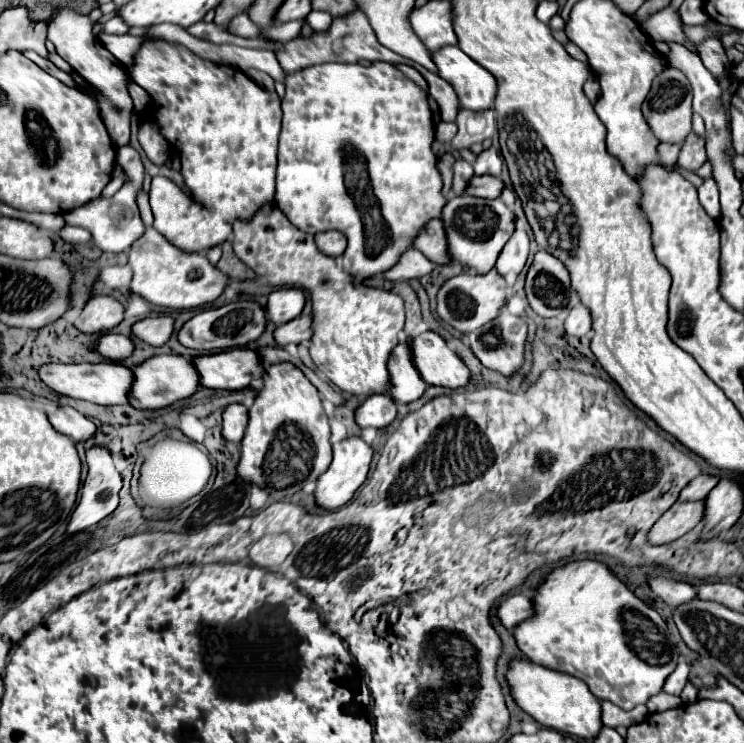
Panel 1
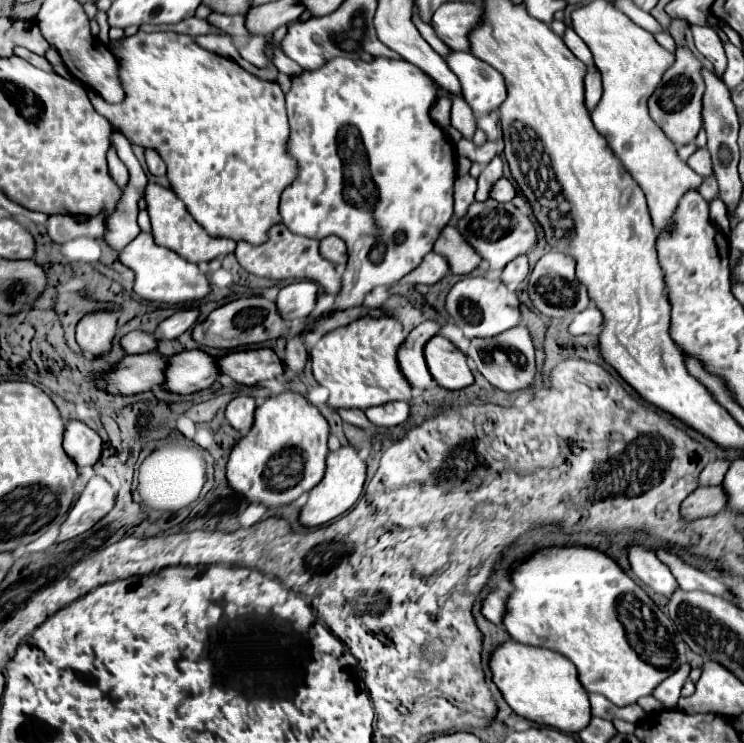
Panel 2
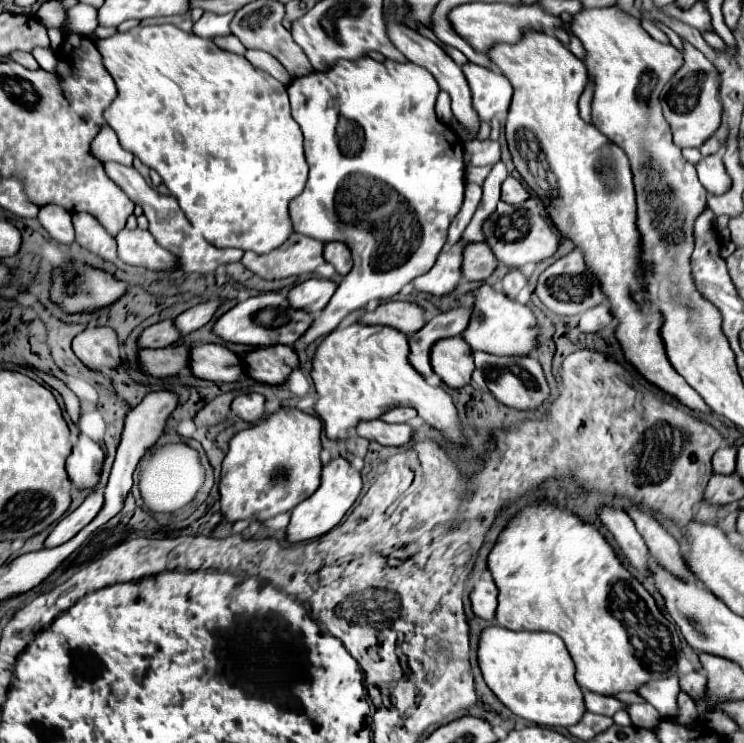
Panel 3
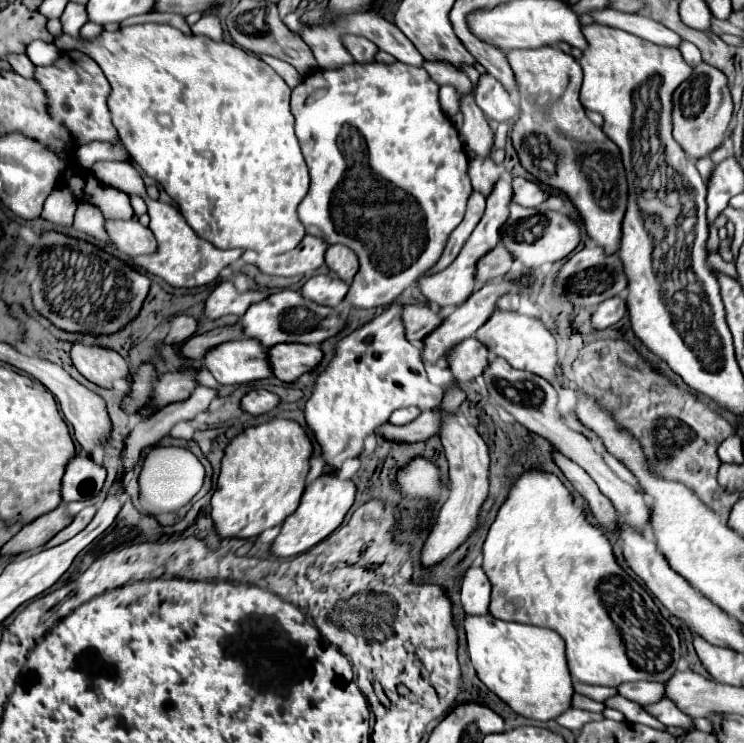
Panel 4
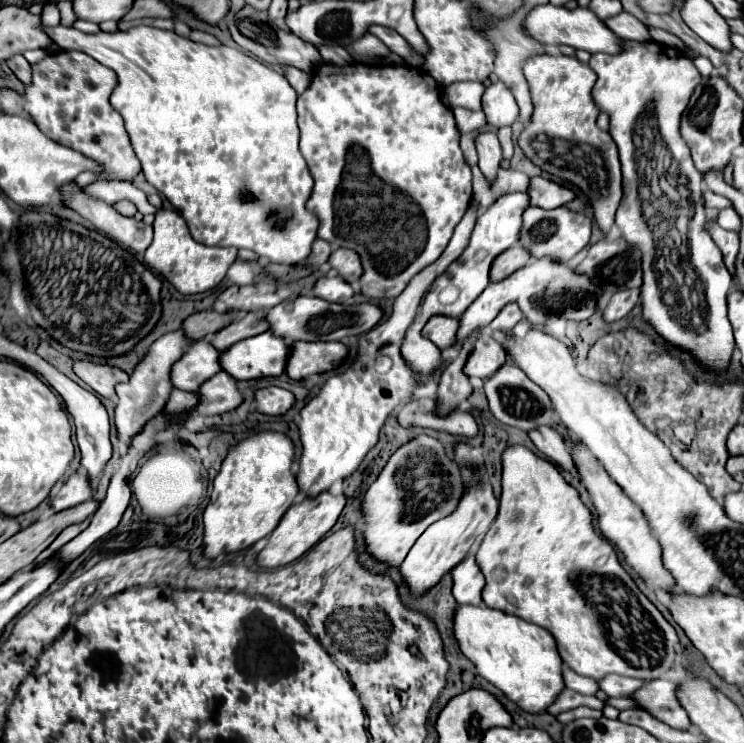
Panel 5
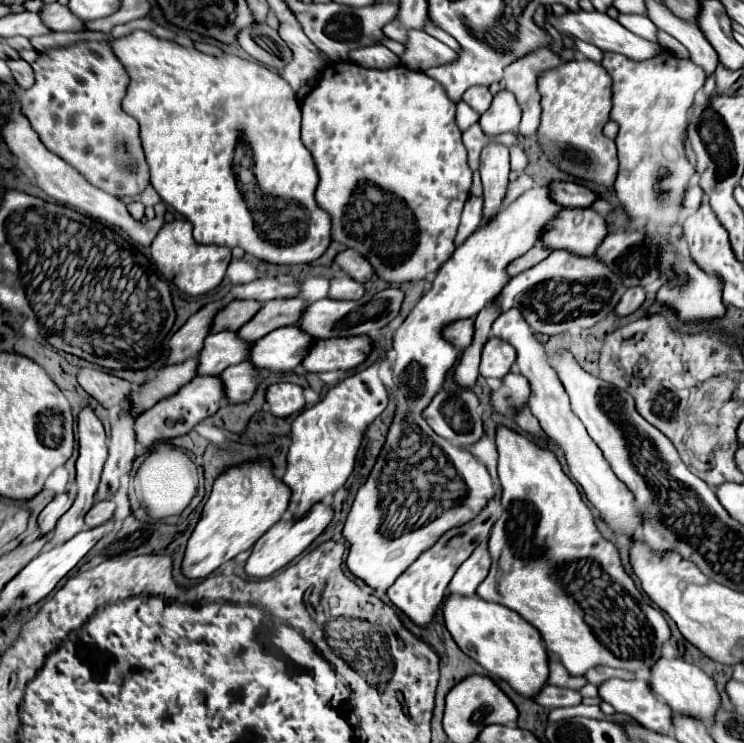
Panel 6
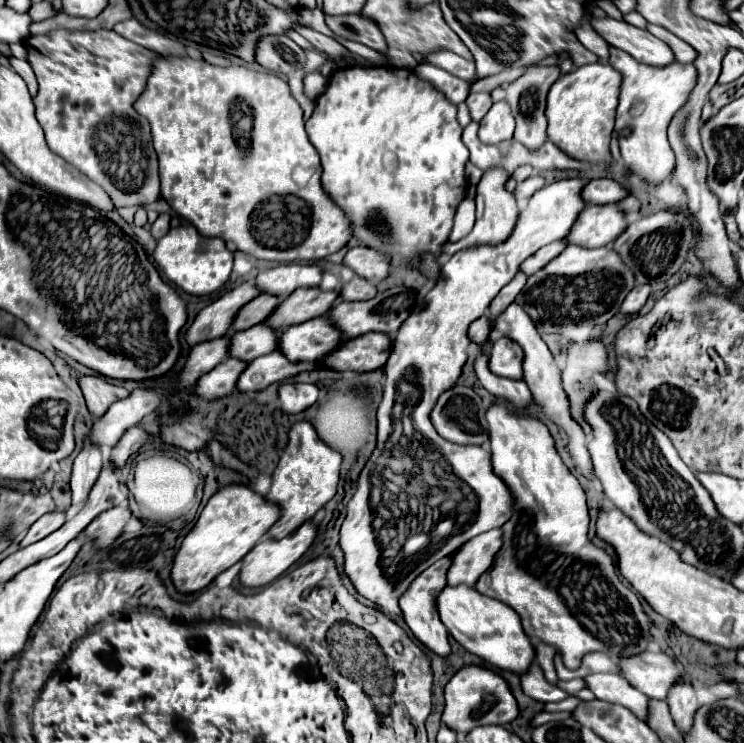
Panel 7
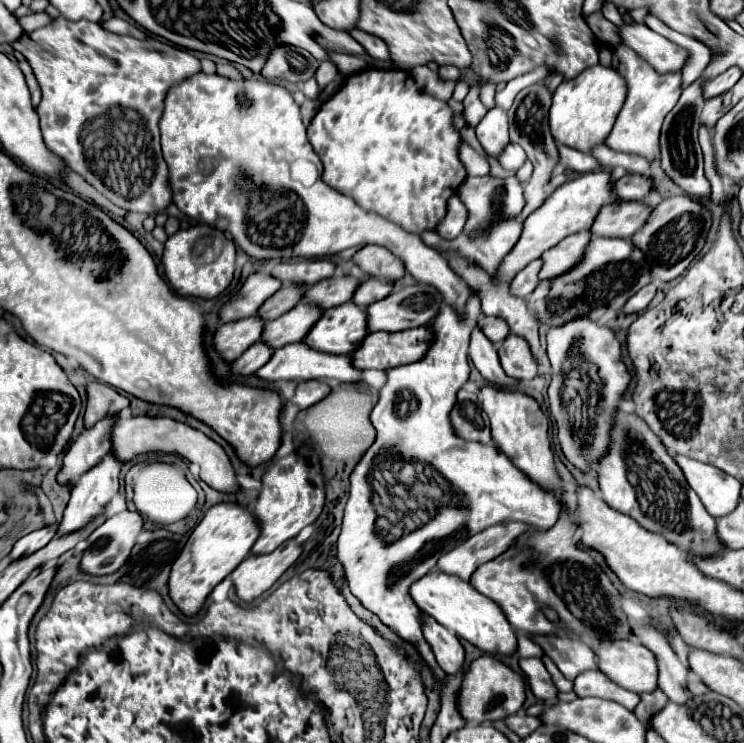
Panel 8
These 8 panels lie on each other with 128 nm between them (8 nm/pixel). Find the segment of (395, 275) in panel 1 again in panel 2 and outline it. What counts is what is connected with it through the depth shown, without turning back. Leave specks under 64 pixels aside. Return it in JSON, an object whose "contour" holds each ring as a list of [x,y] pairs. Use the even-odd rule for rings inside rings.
{"contour":[[[430,252],[422,260],[422,264],[414,272],[410,272],[402,282],[406,282],[406,284],[428,284],[430,286],[430,284],[440,282],[448,274],[448,270],[450,270],[448,260],[436,252]]]}

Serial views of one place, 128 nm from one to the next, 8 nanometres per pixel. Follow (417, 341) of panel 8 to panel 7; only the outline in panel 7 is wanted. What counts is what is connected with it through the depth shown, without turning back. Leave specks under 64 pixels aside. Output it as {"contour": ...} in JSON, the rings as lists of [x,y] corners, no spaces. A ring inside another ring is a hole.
{"contour":[[[364,334],[342,342],[338,350],[334,350],[328,358],[322,360],[324,366],[332,370],[354,370],[354,372],[370,372],[378,370],[386,364],[390,356],[390,338],[386,334]]]}

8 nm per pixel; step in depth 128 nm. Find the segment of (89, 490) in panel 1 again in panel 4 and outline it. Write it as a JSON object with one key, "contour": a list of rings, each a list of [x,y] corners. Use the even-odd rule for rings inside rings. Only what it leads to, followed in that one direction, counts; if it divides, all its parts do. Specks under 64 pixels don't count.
{"contour":[[[82,510],[80,514],[76,514],[74,516],[74,522],[70,524],[70,526],[66,526],[64,530],[60,530],[44,548],[52,548],[52,546],[58,546],[58,544],[62,544],[62,542],[66,542],[66,540],[70,540],[72,536],[76,536],[78,532],[82,532],[88,524],[90,524],[90,520],[94,518],[94,514],[96,514],[96,510]]]}

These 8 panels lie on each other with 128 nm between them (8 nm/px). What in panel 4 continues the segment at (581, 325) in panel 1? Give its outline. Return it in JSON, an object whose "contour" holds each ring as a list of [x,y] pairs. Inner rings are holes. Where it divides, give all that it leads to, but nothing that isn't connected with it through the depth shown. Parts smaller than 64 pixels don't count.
{"contour":[[[620,296],[608,298],[596,306],[596,310],[592,314],[592,326],[594,328],[608,328],[608,326],[616,324],[626,314],[626,310],[628,310],[628,306],[626,306],[624,298],[620,298]]]}

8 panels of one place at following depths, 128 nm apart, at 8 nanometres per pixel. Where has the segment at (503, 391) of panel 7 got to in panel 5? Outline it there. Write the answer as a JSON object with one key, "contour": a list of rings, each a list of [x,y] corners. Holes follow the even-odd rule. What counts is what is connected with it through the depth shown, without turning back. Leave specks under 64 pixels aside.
{"contour":[[[534,428],[532,432],[528,432],[528,436],[530,436],[530,440],[534,442],[534,446],[536,446],[546,458],[550,458],[552,462],[560,464],[560,466],[566,468],[568,472],[576,474],[572,456],[568,454],[568,450],[566,450],[566,446],[564,446],[564,440],[558,436],[556,430],[552,430],[552,428]]]}

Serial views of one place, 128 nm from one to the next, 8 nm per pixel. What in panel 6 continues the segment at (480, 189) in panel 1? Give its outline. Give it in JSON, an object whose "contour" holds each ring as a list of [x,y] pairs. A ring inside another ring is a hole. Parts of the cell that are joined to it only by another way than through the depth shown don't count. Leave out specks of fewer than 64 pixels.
{"contour":[[[556,182],[556,184],[552,184],[552,200],[556,200],[564,208],[568,208],[568,206],[586,208],[598,200],[598,194],[594,194],[592,190],[588,190],[582,184]]]}

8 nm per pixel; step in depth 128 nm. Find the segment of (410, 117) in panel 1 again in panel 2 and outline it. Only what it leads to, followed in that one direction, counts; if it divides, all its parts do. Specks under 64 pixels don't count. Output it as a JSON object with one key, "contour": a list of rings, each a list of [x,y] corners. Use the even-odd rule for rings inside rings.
{"contour":[[[336,58],[328,60],[318,70],[302,72],[300,76],[292,78],[292,88],[286,94],[286,108],[288,108],[288,122],[290,122],[290,140],[288,150],[298,160],[298,178],[296,184],[286,188],[282,192],[280,200],[280,214],[282,222],[288,230],[308,236],[308,238],[326,238],[326,236],[338,236],[348,246],[348,264],[342,276],[342,288],[334,300],[334,304],[320,316],[328,316],[328,312],[346,310],[352,306],[360,306],[364,302],[364,296],[372,292],[376,286],[392,286],[400,282],[408,272],[420,266],[420,260],[432,252],[434,242],[438,240],[440,232],[452,218],[454,208],[454,180],[456,180],[456,148],[452,148],[450,138],[444,134],[440,126],[436,126],[428,114],[432,102],[436,100],[436,84],[432,78],[428,78],[426,72],[422,72],[418,66],[412,66],[406,60],[390,60],[390,58],[374,58],[372,62],[364,62],[360,58]]]}

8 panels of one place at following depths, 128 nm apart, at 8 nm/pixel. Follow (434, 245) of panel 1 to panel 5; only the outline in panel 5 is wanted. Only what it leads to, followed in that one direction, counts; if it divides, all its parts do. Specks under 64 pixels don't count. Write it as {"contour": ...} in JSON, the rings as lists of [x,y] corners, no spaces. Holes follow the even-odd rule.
{"contour":[[[516,244],[510,250],[502,252],[496,258],[496,262],[492,264],[492,282],[504,280],[506,276],[510,276],[518,268],[522,268],[528,262],[528,258],[530,258],[530,252],[524,246],[520,246],[520,244]]]}

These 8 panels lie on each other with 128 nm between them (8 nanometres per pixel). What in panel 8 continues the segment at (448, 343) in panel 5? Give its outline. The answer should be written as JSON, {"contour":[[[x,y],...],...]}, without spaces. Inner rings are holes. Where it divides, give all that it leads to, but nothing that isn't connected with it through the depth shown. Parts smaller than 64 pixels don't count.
{"contour":[[[480,316],[478,320],[482,332],[496,344],[496,342],[502,342],[508,334],[510,334],[510,328],[504,320],[500,320],[498,316]]]}

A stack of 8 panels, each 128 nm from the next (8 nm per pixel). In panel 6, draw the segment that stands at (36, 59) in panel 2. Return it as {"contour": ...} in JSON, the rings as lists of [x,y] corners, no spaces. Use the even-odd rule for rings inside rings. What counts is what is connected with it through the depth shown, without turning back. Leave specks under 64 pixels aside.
{"contour":[[[8,60],[8,66],[14,74],[14,80],[18,82],[18,86],[22,90],[28,90],[32,84],[34,84],[34,74],[32,74],[32,68],[28,62],[24,60]]]}

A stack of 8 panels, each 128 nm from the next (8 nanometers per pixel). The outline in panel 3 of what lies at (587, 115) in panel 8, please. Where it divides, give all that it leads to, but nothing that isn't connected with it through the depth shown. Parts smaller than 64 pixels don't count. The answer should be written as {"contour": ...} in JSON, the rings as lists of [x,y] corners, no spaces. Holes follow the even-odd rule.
{"contour":[[[528,32],[516,44],[496,44],[488,52],[488,56],[502,70],[502,74],[510,80],[514,88],[514,98],[506,118],[506,140],[514,166],[520,172],[522,180],[532,188],[532,192],[538,194],[540,200],[548,206],[550,218],[556,224],[556,228],[584,252],[588,268],[592,268],[592,272],[598,276],[602,290],[610,300],[612,314],[618,318],[616,338],[622,344],[626,360],[632,362],[648,382],[676,396],[688,408],[710,412],[700,394],[670,366],[660,338],[660,316],[650,306],[642,310],[640,304],[636,304],[630,298],[630,288],[640,282],[636,270],[638,268],[636,256],[640,256],[640,234],[636,230],[636,198],[632,172],[626,154],[622,154],[616,144],[612,144],[602,132],[598,132],[596,126],[586,124],[578,116],[578,98],[588,82],[584,62],[578,60],[560,40],[542,32]]]}

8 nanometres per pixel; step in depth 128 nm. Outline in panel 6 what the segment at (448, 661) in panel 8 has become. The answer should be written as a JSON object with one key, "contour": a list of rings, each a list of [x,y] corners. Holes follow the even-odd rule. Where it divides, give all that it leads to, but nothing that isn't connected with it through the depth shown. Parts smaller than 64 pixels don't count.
{"contour":[[[490,502],[484,512],[472,520],[470,524],[462,526],[462,528],[454,528],[452,532],[446,532],[430,550],[426,550],[398,580],[396,584],[390,586],[388,590],[388,598],[390,602],[402,610],[416,626],[424,628],[432,622],[444,594],[446,594],[446,588],[448,588],[448,582],[452,580],[456,568],[468,558],[468,554],[472,554],[472,550],[490,534],[492,530],[492,524],[494,520],[500,518],[500,512],[502,512],[502,506],[498,502]]]}

